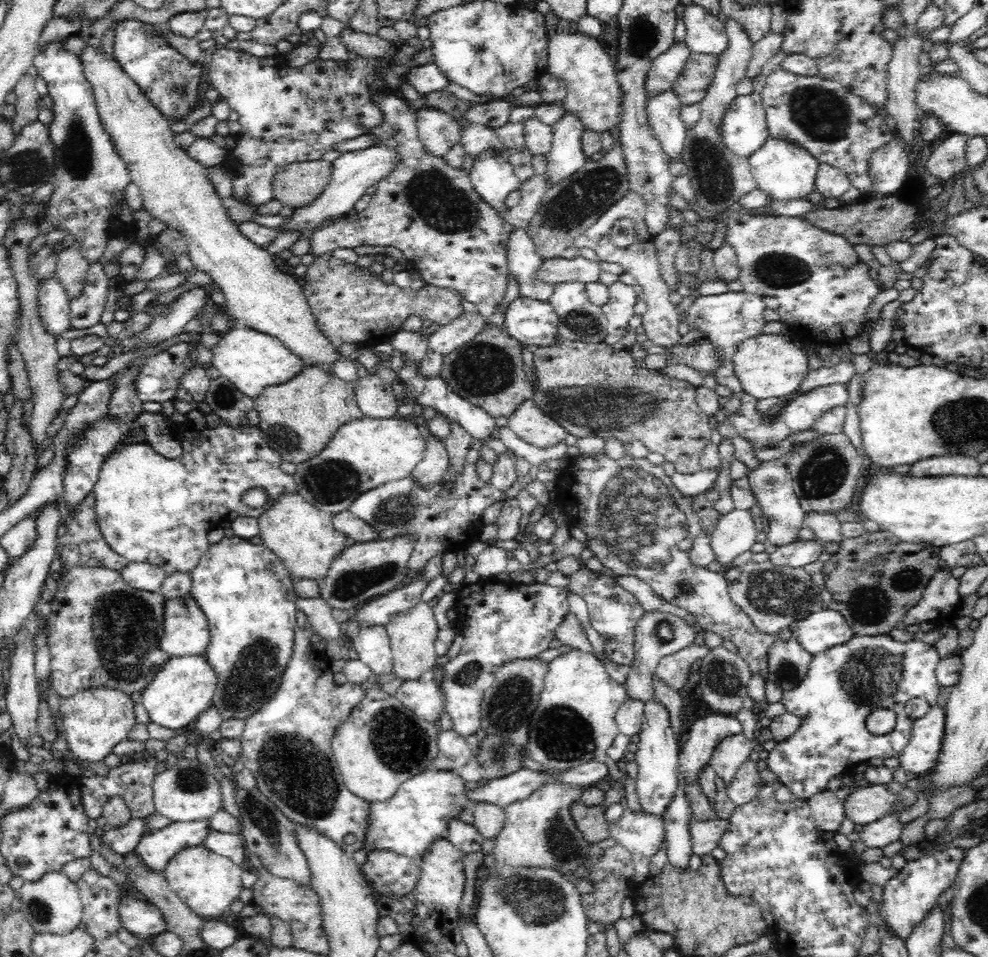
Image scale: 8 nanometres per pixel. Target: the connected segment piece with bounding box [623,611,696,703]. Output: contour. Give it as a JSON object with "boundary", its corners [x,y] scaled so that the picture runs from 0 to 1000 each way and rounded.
{"boundary":[[[653,639],[643,654],[642,690],[638,694],[639,701],[636,708],[631,715],[636,728],[648,731],[650,735],[662,729],[660,710],[668,689],[698,675],[702,671],[702,667],[704,667],[702,657],[692,647],[678,642],[678,639]]]}

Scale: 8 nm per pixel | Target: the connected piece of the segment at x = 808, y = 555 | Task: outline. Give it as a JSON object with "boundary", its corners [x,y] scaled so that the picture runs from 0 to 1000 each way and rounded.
{"boundary":[[[826,562],[806,564],[796,571],[787,571],[778,579],[778,586],[787,591],[814,592],[826,587],[834,575],[834,568]]]}

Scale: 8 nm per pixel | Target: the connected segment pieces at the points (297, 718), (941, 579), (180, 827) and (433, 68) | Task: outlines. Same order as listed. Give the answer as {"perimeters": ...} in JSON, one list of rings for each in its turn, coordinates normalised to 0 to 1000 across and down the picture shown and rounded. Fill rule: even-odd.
{"perimeters":[[[[306,636],[300,638],[298,652],[298,683],[289,700],[286,701],[284,717],[265,741],[248,752],[245,775],[245,794],[259,814],[259,822],[263,830],[270,832],[275,839],[298,859],[320,866],[346,885],[350,891],[356,892],[368,887],[371,864],[373,863],[374,840],[371,836],[356,830],[341,808],[339,788],[335,776],[338,765],[354,749],[356,742],[366,734],[371,721],[364,715],[346,715],[338,713],[338,703],[328,680],[316,671],[319,658]],[[358,873],[360,880],[351,882],[348,874]]],[[[952,594],[940,606],[933,625],[917,641],[915,652],[931,652],[940,648],[952,650],[970,637],[972,629],[971,604]]],[[[213,857],[173,859],[163,867],[145,873],[135,891],[148,907],[162,913],[177,891],[204,883],[212,867]]],[[[431,66],[416,71],[410,77],[403,90],[415,88],[426,100],[442,94],[447,94],[453,89],[454,84],[447,77],[447,74],[439,66]]]]}

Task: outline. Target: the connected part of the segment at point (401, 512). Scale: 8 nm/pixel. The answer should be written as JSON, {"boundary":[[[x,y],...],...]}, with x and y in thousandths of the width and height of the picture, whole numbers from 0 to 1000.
{"boundary":[[[474,470],[472,485],[468,487],[461,498],[461,508],[455,516],[448,516],[447,505],[435,509],[425,509],[419,499],[393,504],[392,506],[371,512],[363,516],[362,520],[351,531],[358,539],[365,541],[383,555],[383,563],[391,564],[404,560],[417,559],[419,561],[419,575],[413,585],[411,607],[427,602],[433,585],[441,579],[449,579],[453,575],[467,575],[475,573],[476,566],[482,562],[491,550],[488,542],[490,533],[502,522],[506,521],[508,512],[502,511],[496,505],[490,505],[482,492],[482,483],[485,480],[484,470]]]}

